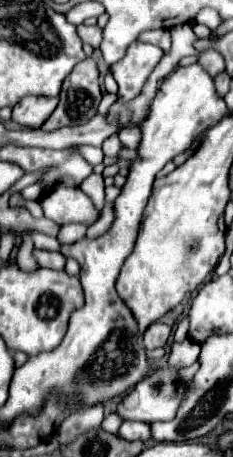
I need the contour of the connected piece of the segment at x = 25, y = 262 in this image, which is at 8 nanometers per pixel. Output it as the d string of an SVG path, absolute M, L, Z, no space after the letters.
M28 232L24 234L24 240L22 240L22 246L18 252L18 266L20 266L20 270L38 270L40 268L32 254L32 238Z

